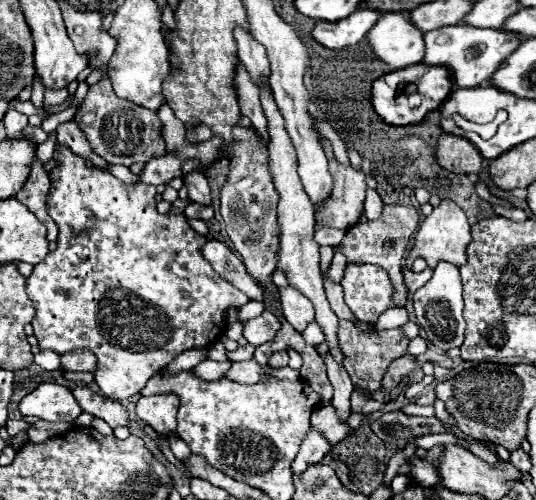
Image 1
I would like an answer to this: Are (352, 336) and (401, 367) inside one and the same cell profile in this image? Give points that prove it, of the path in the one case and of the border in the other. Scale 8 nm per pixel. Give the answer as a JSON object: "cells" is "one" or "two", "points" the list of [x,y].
{"cells":"two","points":[[381,387],[382,378],[390,362],[407,354]]}

